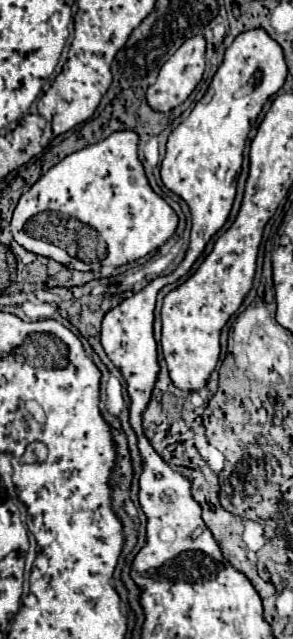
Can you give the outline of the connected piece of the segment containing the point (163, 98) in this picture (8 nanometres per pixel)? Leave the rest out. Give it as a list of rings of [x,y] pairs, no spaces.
[[[193,36],[183,42],[183,46],[161,66],[159,78],[153,86],[147,90],[147,100],[153,110],[159,112],[169,112],[171,108],[179,106],[181,102],[187,100],[187,96],[195,90],[195,86],[201,82],[203,70],[205,70],[205,36]]]

